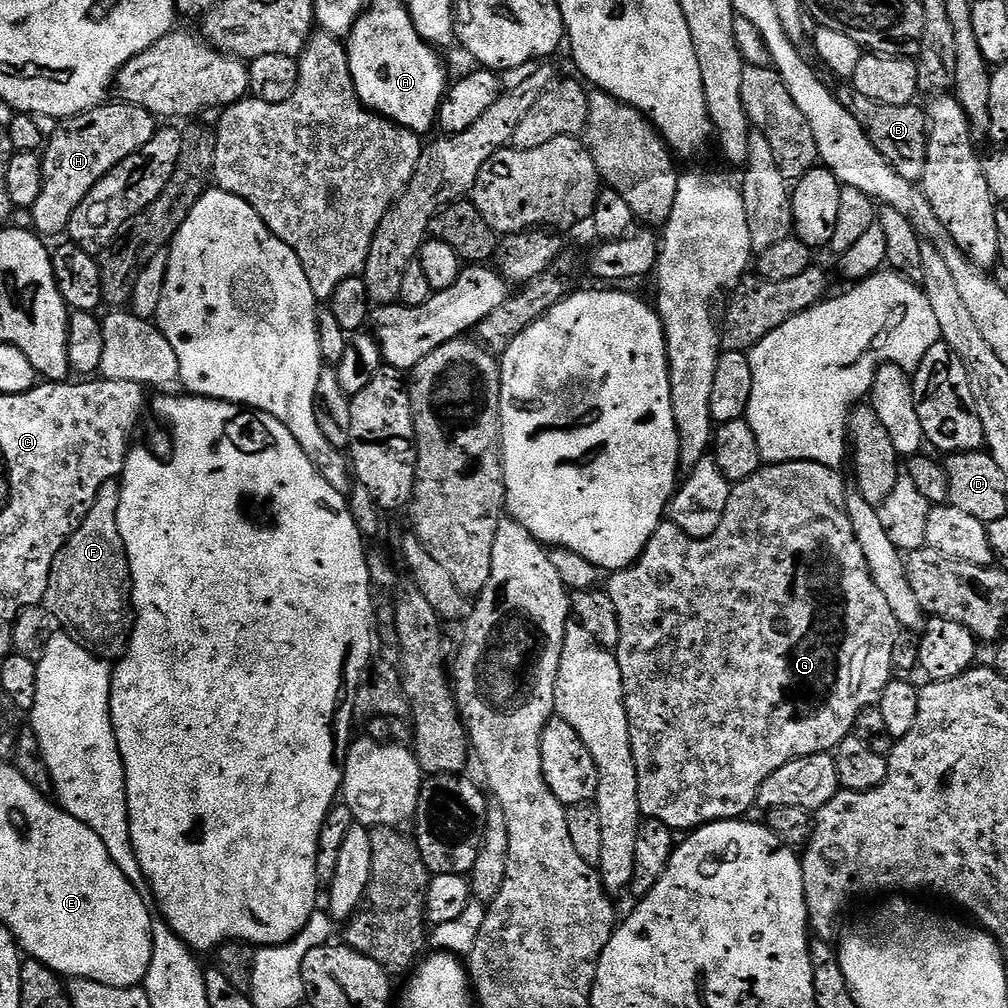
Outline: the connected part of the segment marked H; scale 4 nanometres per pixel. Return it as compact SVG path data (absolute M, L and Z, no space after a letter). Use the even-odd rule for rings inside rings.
M105 102L98 108L69 116L57 127L61 128L53 136L47 137L40 165L42 179L30 209L31 227L41 237L49 238L48 236L56 236L59 232L63 233L74 210L78 210L92 187L107 172L114 170L118 162L142 150L142 146L146 146L146 142L154 138L158 130L157 117L133 104L115 103Z

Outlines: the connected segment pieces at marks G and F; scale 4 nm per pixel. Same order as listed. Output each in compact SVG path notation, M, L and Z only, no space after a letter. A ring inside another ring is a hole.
M787 460L784 464L762 466L753 476L739 481L733 487L730 494L730 502L726 506L726 514L722 518L718 530L714 530L712 536L706 537L705 540L695 540L693 536L687 536L678 525L671 522L661 522L654 530L654 534L650 534L639 560L634 561L629 568L621 568L609 575L612 577L608 580L606 591L608 597L614 602L614 610L618 614L618 622L620 623L620 641L616 643L614 651L618 666L622 670L624 705L628 711L632 757L634 758L636 777L638 778L638 802L640 803L641 813L649 821L664 824L673 830L679 830L679 828L695 830L704 827L706 824L713 824L716 820L739 821L744 818L740 816L746 815L751 808L754 808L756 796L760 792L762 782L766 782L766 778L770 778L770 774L774 774L774 770L786 766L786 762L794 762L803 756L813 756L819 752L831 753L839 748L843 740L847 740L849 736L853 735L858 714L870 707L879 705L882 690L886 690L888 681L893 679L894 676L894 672L892 672L892 647L896 644L898 625L890 606L886 606L886 598L882 598L882 590L878 590L878 586L870 574L868 563L862 554L862 546L858 546L858 538L854 534L854 526L848 517L846 487L844 488L844 480L840 475L841 473L837 469L827 468L818 462L810 462L809 460Z
M119 479L107 480L98 490L92 509L84 516L84 521L76 532L62 546L62 550L54 558L48 589L42 604L47 608L57 625L67 632L72 639L79 642L86 652L97 658L119 658L124 655L130 639L130 581L132 575L128 569L128 555L118 530L116 511L120 505Z

